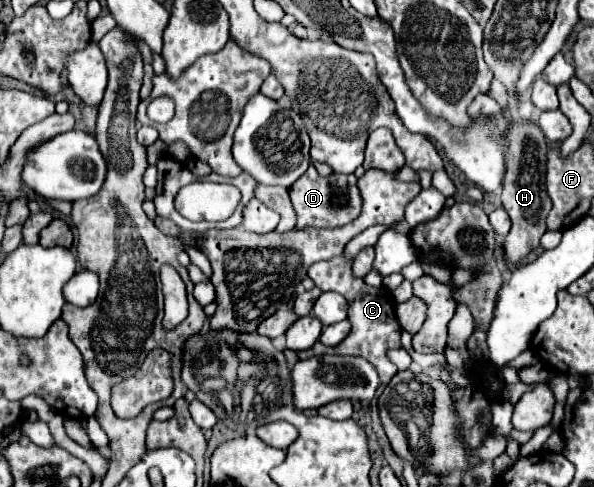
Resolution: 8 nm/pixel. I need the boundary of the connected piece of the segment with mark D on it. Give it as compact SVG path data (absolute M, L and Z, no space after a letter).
M315 166L311 168L289 188L291 204L297 214L297 230L303 228L339 228L353 222L361 214L361 194L357 188L355 174L317 174Z

